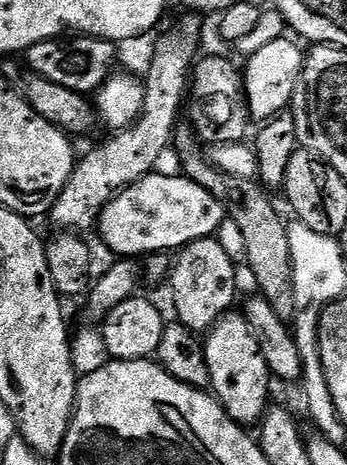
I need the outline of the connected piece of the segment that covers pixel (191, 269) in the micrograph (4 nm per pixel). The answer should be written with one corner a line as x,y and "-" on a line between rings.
216,236
204,237
198,241
191,242
191,244
180,250
180,252
176,254
176,257
171,265
171,272
167,277
167,284
174,289
177,321
193,333
198,335
208,334
209,330
212,329
226,313
234,308
233,300
237,297
238,266
231,259
231,255
227,255
227,251
223,251
223,247
217,242

